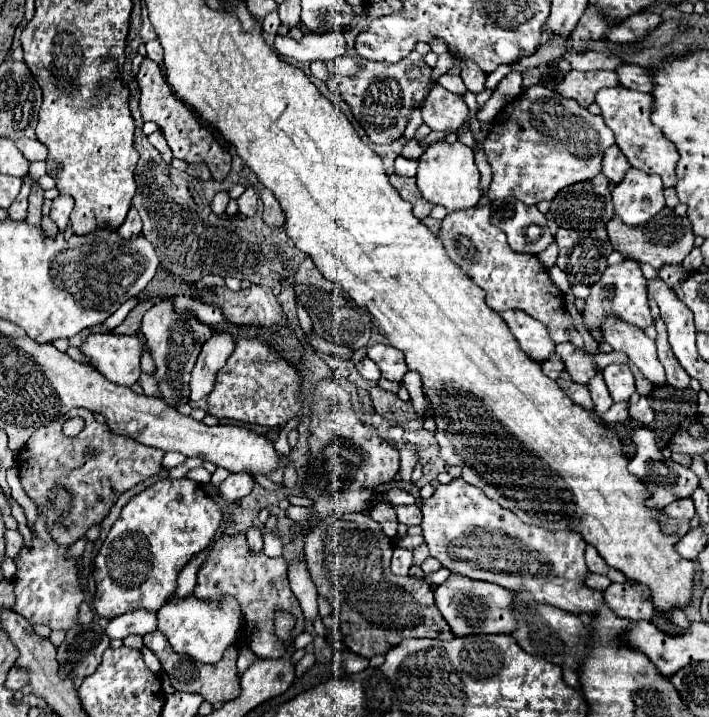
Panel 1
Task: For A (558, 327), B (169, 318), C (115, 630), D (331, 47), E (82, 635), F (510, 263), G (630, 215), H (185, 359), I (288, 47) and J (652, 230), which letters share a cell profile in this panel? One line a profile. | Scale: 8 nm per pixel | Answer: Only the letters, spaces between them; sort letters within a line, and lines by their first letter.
A F
B H
C
D I
E
G
J

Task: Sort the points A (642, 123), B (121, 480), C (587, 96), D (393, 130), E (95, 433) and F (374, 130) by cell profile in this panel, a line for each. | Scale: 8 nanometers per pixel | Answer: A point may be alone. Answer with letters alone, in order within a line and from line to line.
A
B E
C
D F

